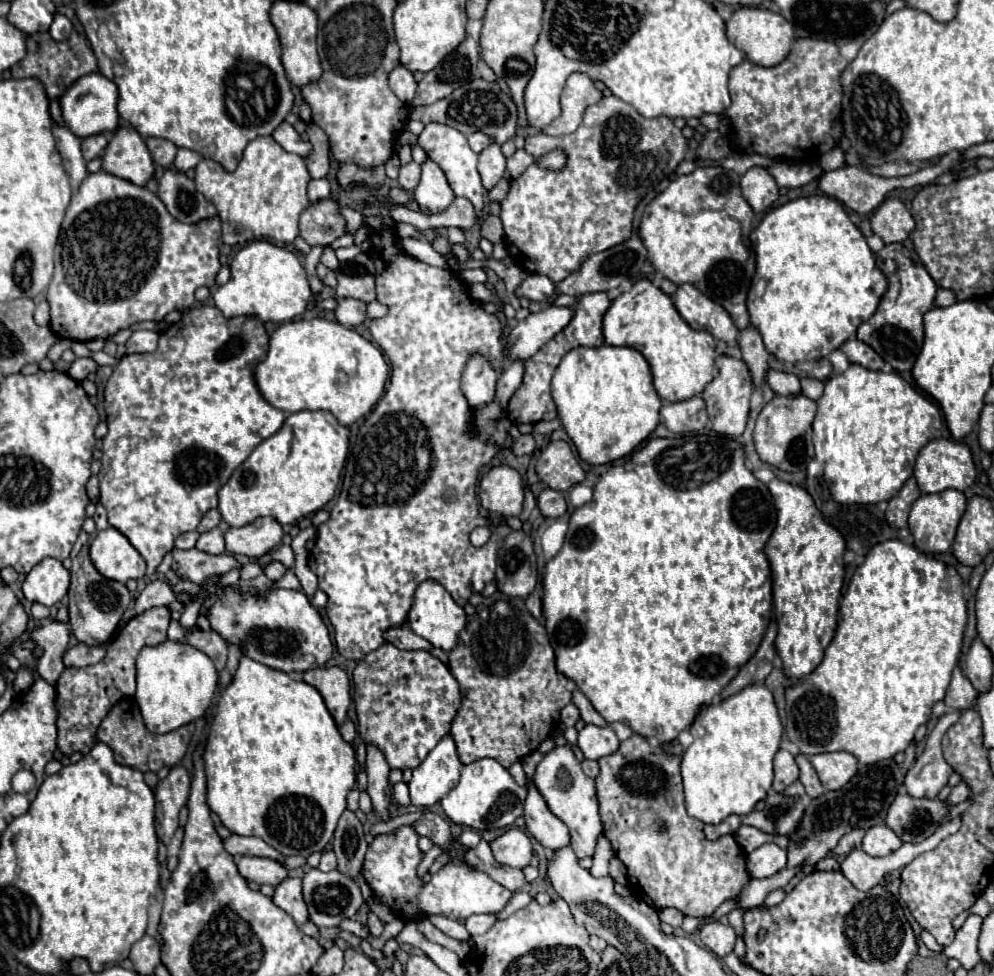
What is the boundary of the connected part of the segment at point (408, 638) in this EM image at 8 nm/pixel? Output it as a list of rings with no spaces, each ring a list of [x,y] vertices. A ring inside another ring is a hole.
[[[399,626],[387,628],[387,630],[383,632],[383,638],[385,638],[385,642],[395,644],[395,646],[401,648],[401,650],[417,650],[417,648],[431,650],[437,658],[441,658],[443,662],[447,662],[447,652],[443,652],[443,650],[435,650],[427,640],[419,638],[417,634],[413,634],[407,626],[401,626],[401,628],[399,628]]]

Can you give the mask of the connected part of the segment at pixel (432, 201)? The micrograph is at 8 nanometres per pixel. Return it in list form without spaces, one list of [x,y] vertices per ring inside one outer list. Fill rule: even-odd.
[[[431,158],[421,164],[421,180],[413,192],[413,198],[421,208],[431,210],[433,214],[445,210],[455,198],[443,170]]]

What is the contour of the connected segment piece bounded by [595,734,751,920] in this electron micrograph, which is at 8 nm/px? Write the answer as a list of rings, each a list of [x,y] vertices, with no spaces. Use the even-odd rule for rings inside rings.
[[[633,734],[619,744],[619,750],[599,758],[599,776],[595,778],[595,788],[599,796],[599,812],[603,820],[603,834],[613,844],[617,858],[627,866],[631,894],[647,902],[655,910],[677,908],[685,916],[711,918],[713,912],[725,902],[733,900],[749,884],[749,874],[745,868],[745,854],[733,836],[723,836],[715,842],[707,842],[703,834],[703,822],[691,818],[685,810],[683,780],[681,780],[681,758],[665,752],[661,746],[651,746],[647,738]]]

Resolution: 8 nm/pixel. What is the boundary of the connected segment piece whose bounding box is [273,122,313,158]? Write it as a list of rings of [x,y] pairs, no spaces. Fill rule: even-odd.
[[[283,122],[275,132],[273,132],[273,138],[287,150],[287,152],[293,152],[293,154],[299,154],[303,158],[311,156],[313,152],[313,146],[311,142],[305,142],[301,140],[301,136],[295,132],[295,128],[287,122]]]

